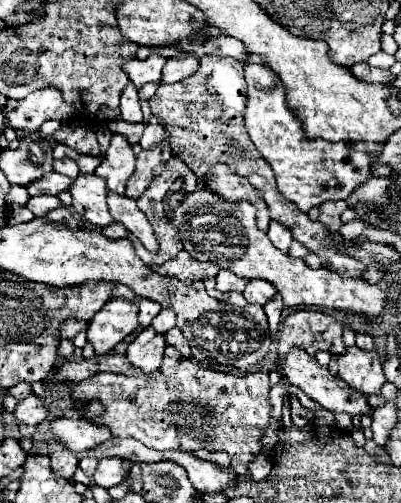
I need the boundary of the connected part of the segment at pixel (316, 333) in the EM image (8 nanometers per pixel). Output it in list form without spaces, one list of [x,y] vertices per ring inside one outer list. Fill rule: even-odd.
[[[310,309],[294,311],[284,319],[278,343],[280,359],[284,359],[292,347],[300,347],[308,351],[308,355],[316,355],[316,351],[340,355],[346,351],[342,341],[342,325],[332,315]]]

